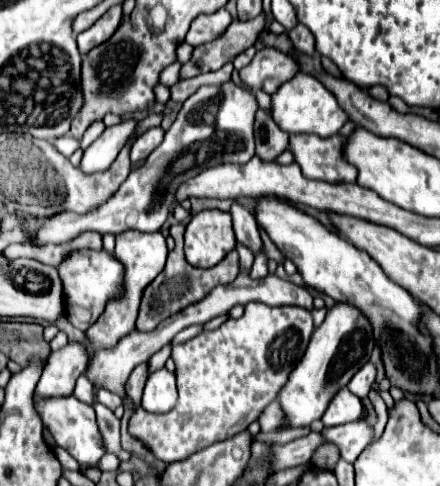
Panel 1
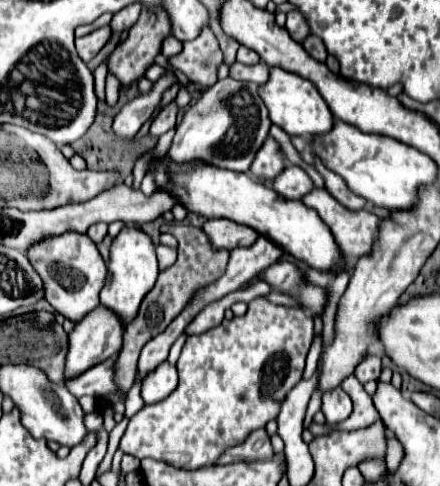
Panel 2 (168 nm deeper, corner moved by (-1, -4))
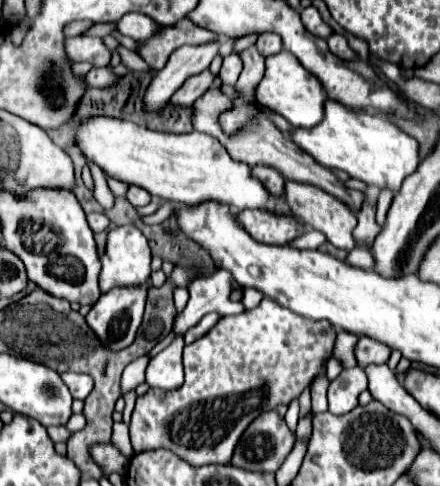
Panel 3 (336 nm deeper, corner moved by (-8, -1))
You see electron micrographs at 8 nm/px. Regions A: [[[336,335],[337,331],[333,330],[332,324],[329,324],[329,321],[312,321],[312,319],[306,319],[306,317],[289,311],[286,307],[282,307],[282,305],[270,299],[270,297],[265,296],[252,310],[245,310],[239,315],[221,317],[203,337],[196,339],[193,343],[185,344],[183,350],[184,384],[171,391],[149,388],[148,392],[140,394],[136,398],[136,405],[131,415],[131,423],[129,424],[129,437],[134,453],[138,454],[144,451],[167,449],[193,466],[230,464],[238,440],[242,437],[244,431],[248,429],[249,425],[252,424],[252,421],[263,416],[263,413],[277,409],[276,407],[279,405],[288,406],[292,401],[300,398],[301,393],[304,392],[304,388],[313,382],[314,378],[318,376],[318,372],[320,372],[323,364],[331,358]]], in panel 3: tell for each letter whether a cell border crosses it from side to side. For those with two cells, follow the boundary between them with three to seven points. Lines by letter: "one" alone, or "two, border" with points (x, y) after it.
A: one

